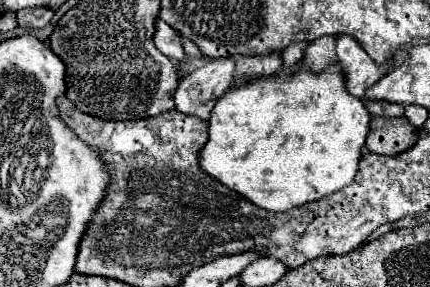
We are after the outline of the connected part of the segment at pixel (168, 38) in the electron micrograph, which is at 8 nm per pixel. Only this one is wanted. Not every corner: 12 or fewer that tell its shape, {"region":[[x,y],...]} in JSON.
{"region":[[155,21],[153,41],[173,61],[185,59],[179,33]]}

